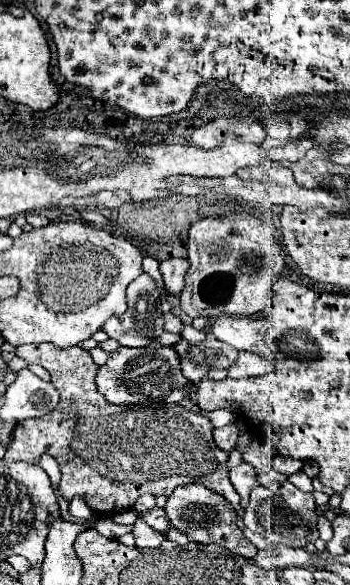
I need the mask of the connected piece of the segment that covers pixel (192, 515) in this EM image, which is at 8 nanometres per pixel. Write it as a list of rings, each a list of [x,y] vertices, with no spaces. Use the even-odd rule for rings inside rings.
[[[191,483],[191,485],[183,485],[177,487],[165,505],[167,517],[171,527],[181,529],[183,533],[187,533],[187,537],[191,541],[201,541],[201,543],[217,543],[227,547],[229,551],[243,555],[243,557],[255,557],[257,555],[257,547],[245,539],[243,531],[237,527],[237,511],[229,505],[229,501],[225,501],[225,497],[213,493],[211,489],[207,489],[201,483]]]

